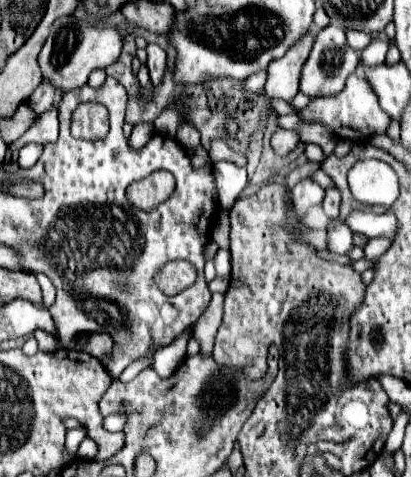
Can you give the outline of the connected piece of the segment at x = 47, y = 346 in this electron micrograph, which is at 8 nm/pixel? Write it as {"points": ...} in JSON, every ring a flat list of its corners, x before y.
{"points":[[37,329,33,335,34,338,38,340,38,346,40,346,40,350,42,350,42,352,54,352,54,350,58,350,60,342,56,340,56,336,52,336,52,334,41,329]]}

